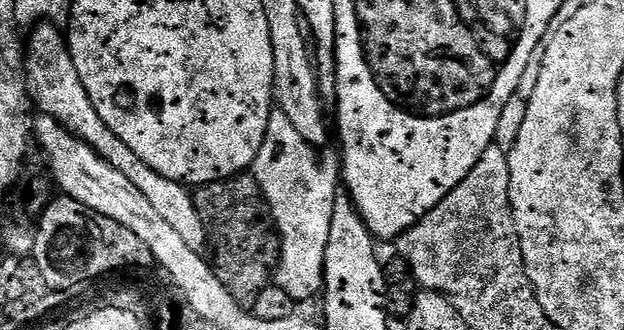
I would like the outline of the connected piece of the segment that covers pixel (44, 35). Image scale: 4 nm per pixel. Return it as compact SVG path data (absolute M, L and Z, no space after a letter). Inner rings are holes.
M52 22L37 23L28 36L28 49L22 52L22 81L31 107L39 115L49 116L54 122L60 123L65 130L91 147L110 167L129 180L130 186L148 201L150 212L178 234L190 250L197 254L203 253L207 249L207 232L192 205L189 189L179 180L170 180L150 170L104 125L102 118L98 118L82 86L82 80L74 70L68 41L61 29L59 32L54 25L56 24Z

